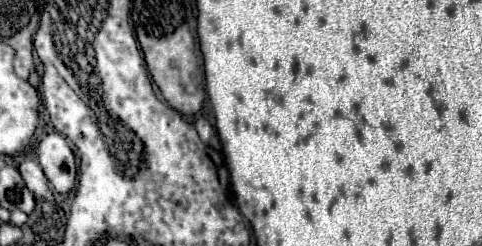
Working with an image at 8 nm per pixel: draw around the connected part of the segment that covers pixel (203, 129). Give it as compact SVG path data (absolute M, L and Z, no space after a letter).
M203 116L195 120L197 133L200 139L207 145L210 144L211 138L215 135L215 131L210 122Z

